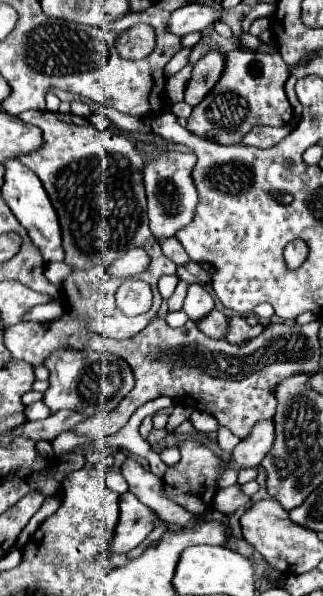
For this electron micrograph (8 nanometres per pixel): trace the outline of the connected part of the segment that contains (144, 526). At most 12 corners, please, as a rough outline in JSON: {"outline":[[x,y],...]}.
{"outline":[[120,495],[120,519],[100,559],[128,553],[154,531],[156,513]]}

